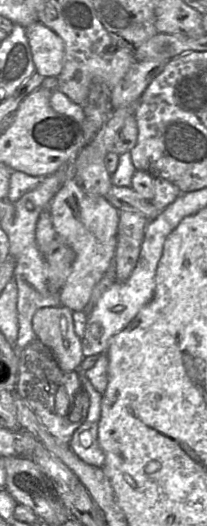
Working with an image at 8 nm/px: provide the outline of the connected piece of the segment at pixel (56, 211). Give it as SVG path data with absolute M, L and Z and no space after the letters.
M71 178L63 181L47 210L57 237L70 246L76 254L72 270L59 290L61 304L72 311L83 311L94 286L103 277L115 255L120 210L101 196L87 194Z

